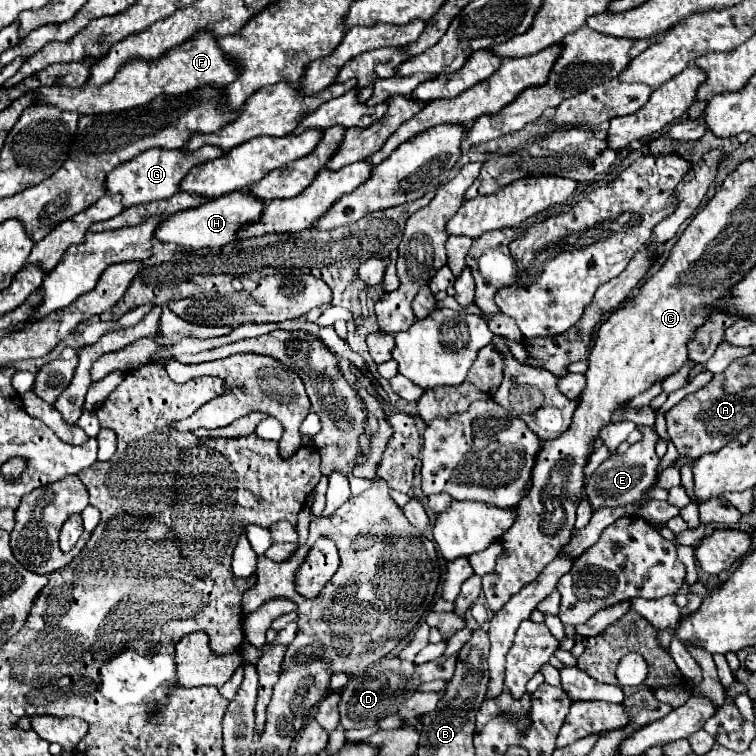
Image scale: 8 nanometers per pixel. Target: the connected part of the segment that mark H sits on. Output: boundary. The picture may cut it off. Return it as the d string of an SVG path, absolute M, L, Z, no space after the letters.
M249 190L245 192L229 192L229 196L219 196L217 200L209 200L199 208L191 208L185 212L177 212L161 222L161 226L155 232L155 238L161 242L177 244L185 250L199 250L199 248L221 248L237 238L237 232L261 220L265 202L257 196L251 196Z

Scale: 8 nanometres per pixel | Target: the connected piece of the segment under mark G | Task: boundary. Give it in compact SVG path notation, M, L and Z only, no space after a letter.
M203 146L195 152L189 150L167 150L167 148L151 148L149 152L141 152L133 160L117 166L109 176L107 176L107 192L109 194L123 194L123 204L125 208L135 206L135 204L145 204L153 200L167 200L171 198L177 190L181 180L189 174L189 170L201 162L215 160L223 156L225 150L217 146Z

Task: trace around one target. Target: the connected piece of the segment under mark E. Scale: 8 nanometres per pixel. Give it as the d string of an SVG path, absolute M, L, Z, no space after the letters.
M637 426L637 428L645 428L645 438L639 440L637 444L629 446L629 450L625 454L613 454L609 456L589 478L585 492L593 504L593 508L599 506L625 506L625 504L633 504L633 500L637 500L637 496L641 496L641 492L645 492L645 488L649 488L649 484L653 484L655 474L657 474L657 464L659 458L655 454L655 444L657 444L657 432L655 428L649 426Z

